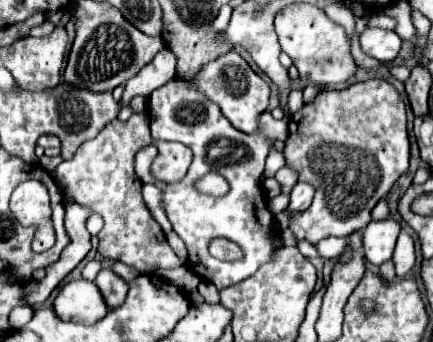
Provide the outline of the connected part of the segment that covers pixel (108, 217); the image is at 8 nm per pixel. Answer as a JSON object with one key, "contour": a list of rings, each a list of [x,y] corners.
{"contour":[[[140,112],[134,114],[128,122],[114,120],[112,124],[102,128],[96,138],[84,142],[78,148],[72,160],[58,164],[58,168],[52,172],[52,178],[58,182],[60,190],[66,196],[74,198],[80,206],[88,206],[92,212],[104,218],[104,228],[98,232],[98,252],[104,258],[136,268],[140,274],[148,274],[152,266],[160,266],[166,270],[184,266],[182,260],[168,246],[162,228],[144,206],[140,194],[142,182],[136,178],[134,172],[136,150],[140,150],[140,146],[150,146],[152,142],[154,140],[150,136],[150,118],[148,114]]]}

